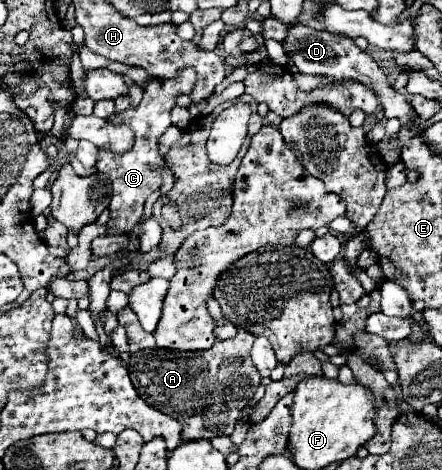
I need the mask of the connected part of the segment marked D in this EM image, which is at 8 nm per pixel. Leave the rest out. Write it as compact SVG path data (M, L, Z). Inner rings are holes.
M292 23L288 27L288 35L282 41L282 47L286 51L286 57L294 63L292 67L300 73L318 73L318 75L328 75L334 79L354 79L358 83L364 83L368 89L378 93L378 101L384 109L384 117L398 117L402 121L402 125L414 121L414 111L410 107L410 103L406 101L406 97L402 93L396 93L390 83L388 77L384 75L384 71L376 65L376 61L372 61L372 57L358 49L354 45L354 41L346 35L340 33L328 33L328 31L318 31L310 25L304 23Z

